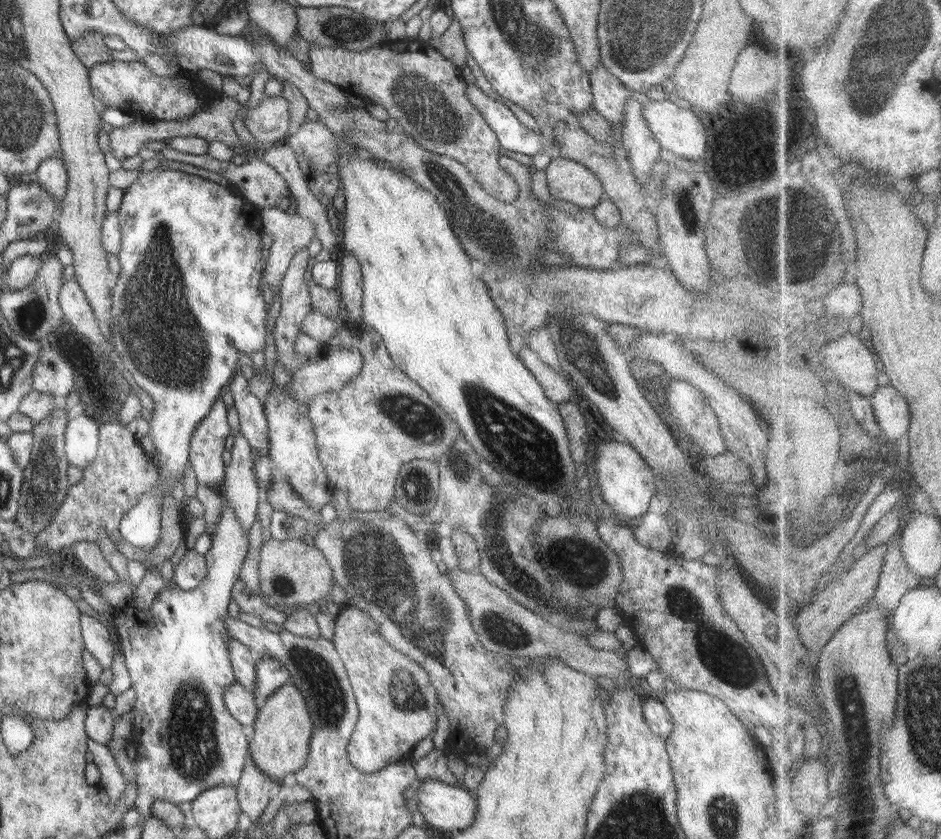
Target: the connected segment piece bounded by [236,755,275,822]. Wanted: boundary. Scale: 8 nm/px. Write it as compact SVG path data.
M250 755L247 756L245 765L242 778L236 786L237 799L241 812L247 814L254 822L267 807L268 791L275 781L262 774L258 766L254 766L255 762Z

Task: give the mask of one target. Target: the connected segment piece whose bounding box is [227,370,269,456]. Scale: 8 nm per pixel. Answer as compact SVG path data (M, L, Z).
M240 370L233 376L227 390L239 414L240 432L248 439L254 452L267 456L269 449L268 423L260 398L248 391L248 381Z

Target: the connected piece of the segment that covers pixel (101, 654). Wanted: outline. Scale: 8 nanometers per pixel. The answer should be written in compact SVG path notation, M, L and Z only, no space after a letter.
M80 615L79 619L85 650L90 651L101 662L103 668L111 668L115 648L108 628L89 615Z

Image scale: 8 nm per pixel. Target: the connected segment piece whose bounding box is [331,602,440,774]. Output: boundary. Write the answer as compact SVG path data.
M350 602L335 617L331 641L347 670L357 702L358 720L347 753L354 768L363 774L408 761L418 742L436 730L436 712L440 707L428 671L386 642L372 619Z

